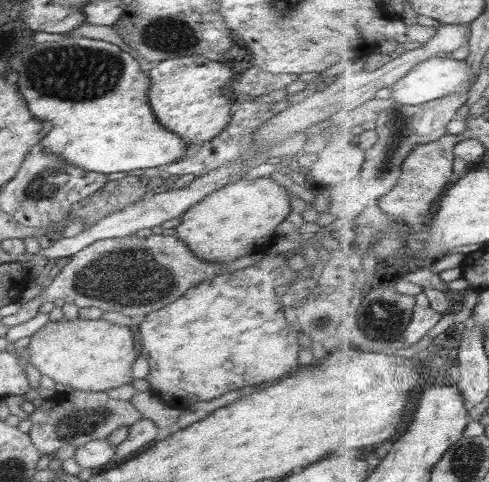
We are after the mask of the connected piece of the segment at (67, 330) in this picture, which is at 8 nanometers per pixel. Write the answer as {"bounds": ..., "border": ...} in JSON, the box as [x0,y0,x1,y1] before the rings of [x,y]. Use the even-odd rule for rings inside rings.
{"bounds":[27,318,140,392],"border":[[[61,318],[48,321],[36,334],[30,337],[27,351],[30,362],[42,375],[49,376],[58,384],[68,384],[75,390],[86,392],[107,391],[131,383],[134,379],[132,365],[140,356],[139,344],[134,328],[112,324],[104,319]]]}

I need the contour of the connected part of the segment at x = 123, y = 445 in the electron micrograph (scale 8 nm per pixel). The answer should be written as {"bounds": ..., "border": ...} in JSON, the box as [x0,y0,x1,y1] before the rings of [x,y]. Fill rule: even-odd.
{"bounds":[115,415,161,460],"border":[[[145,415],[138,422],[130,425],[128,436],[116,447],[115,460],[130,460],[155,442],[161,434],[154,420]]]}

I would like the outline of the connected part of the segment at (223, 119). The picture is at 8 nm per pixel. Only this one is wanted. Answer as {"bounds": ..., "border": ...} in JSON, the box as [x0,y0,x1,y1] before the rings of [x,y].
{"bounds":[147,55,235,146],"border":[[[190,55],[169,58],[158,62],[147,74],[152,79],[148,101],[156,119],[182,137],[188,146],[200,146],[212,140],[232,120],[230,110],[235,97],[227,89],[235,77],[232,68],[224,65],[219,57]]]}

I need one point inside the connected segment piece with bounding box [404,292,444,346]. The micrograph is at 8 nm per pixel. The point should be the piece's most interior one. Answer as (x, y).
(426, 318)

